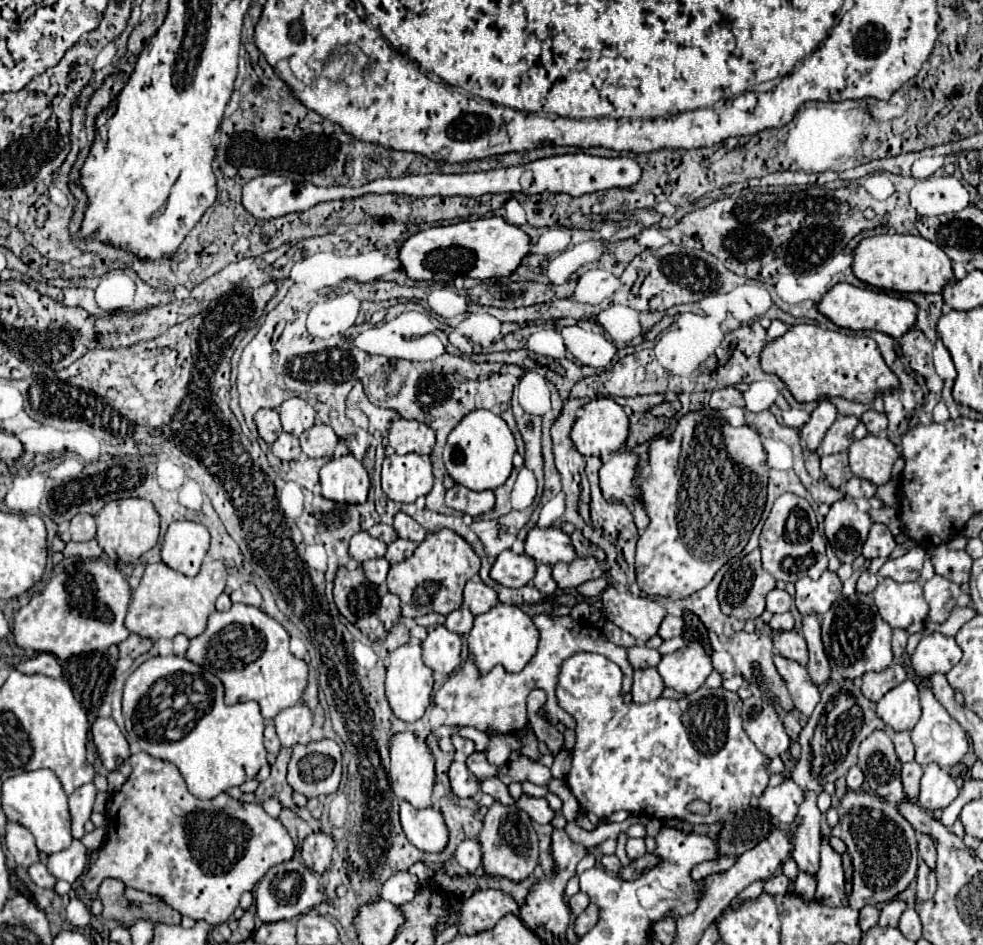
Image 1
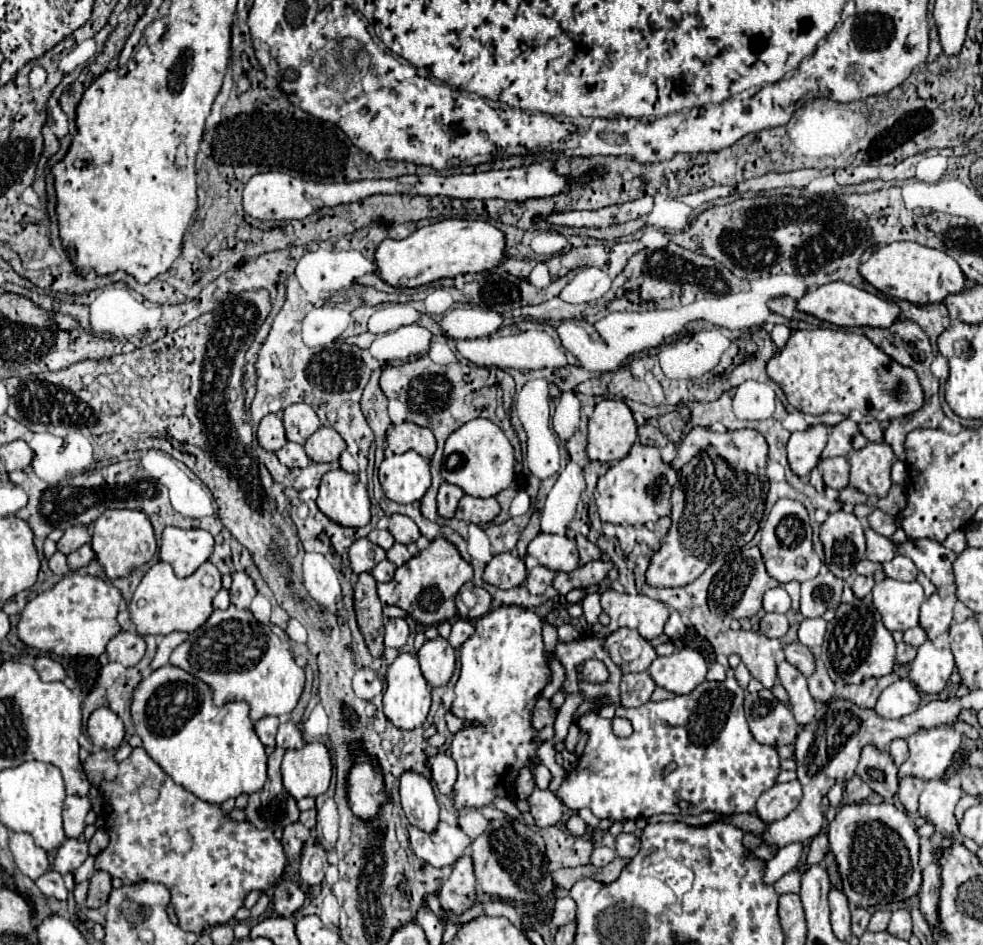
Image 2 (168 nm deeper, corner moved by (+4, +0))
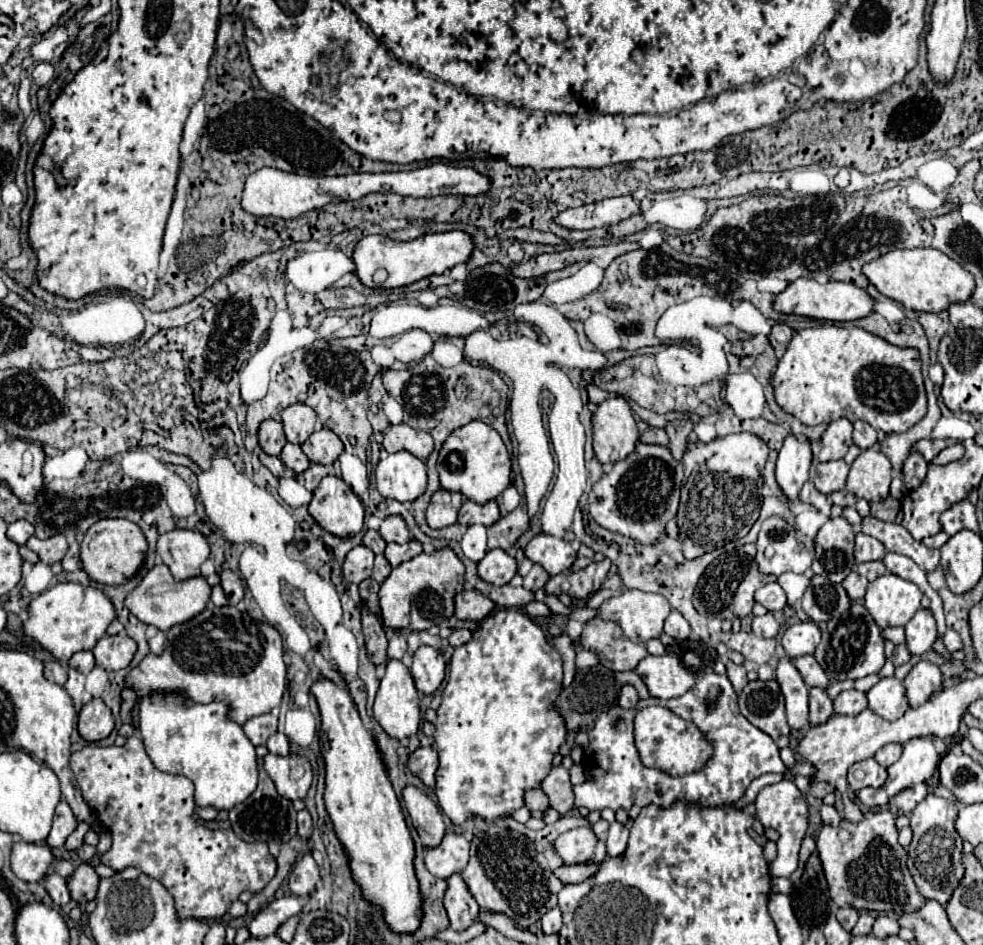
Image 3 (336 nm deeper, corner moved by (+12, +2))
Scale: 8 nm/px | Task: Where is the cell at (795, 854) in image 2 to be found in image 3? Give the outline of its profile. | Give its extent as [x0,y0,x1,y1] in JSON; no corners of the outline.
[754,779,808,877]

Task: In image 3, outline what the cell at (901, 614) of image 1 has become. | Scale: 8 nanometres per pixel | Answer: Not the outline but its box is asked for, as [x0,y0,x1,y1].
[866,573,920,629]

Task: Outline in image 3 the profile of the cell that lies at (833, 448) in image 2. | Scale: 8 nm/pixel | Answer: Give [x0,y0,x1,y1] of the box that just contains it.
[820,419,852,461]

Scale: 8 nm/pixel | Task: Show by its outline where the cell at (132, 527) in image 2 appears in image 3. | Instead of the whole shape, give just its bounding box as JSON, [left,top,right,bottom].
[80,517,148,585]

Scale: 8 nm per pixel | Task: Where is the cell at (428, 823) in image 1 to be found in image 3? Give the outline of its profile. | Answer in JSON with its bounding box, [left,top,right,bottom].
[424,831,468,879]

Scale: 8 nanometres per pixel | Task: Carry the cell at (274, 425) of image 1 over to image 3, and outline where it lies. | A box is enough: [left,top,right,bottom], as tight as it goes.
[258,419,286,455]

